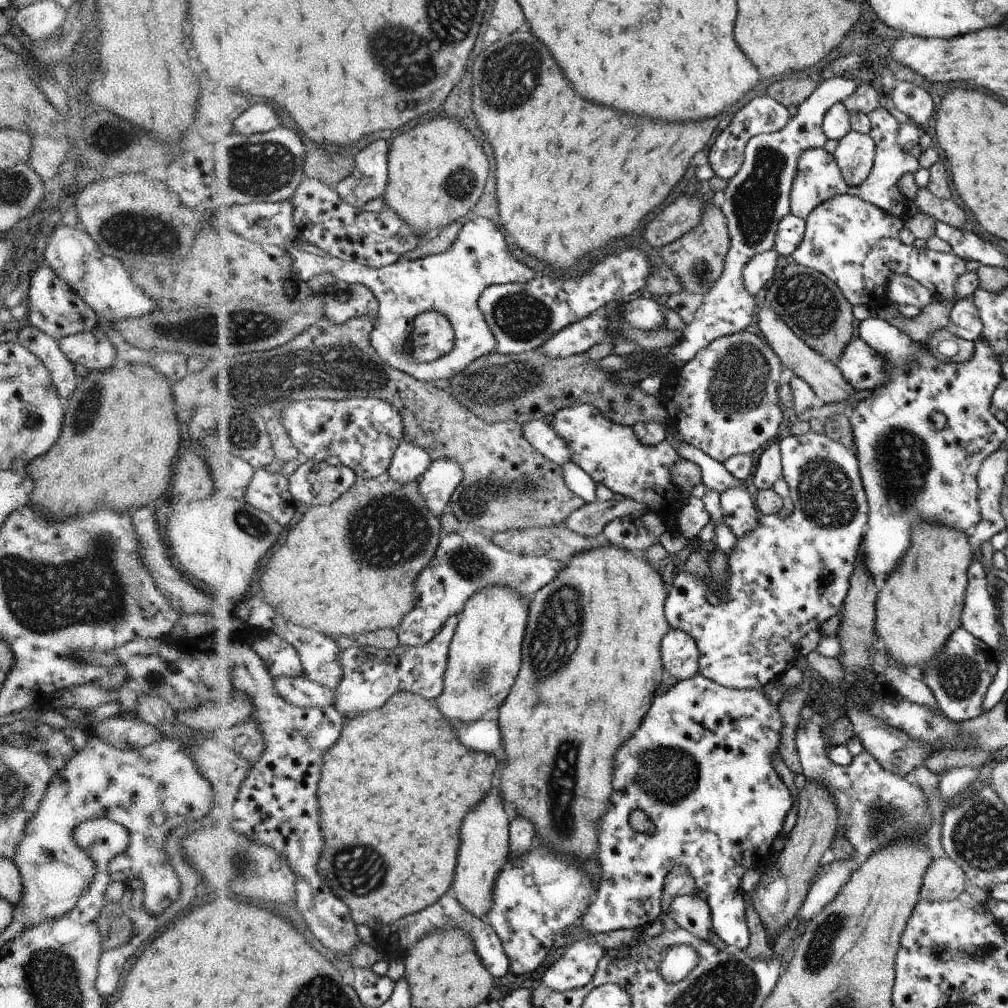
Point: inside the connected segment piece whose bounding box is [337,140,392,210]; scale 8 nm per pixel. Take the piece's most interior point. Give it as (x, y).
(370, 180)

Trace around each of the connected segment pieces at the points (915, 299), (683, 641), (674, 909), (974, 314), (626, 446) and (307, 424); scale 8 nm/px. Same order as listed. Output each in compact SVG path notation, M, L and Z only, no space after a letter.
M894 274L888 287L889 299L896 305L912 305L923 309L934 299L929 287L906 274Z
M671 628L661 642L666 670L679 681L692 678L700 672L700 648L693 635Z
M698 894L678 896L666 913L680 928L710 943L709 933L714 934L713 914L706 897Z
M973 297L958 299L954 303L947 328L954 336L973 343L980 338L984 324L978 316L978 306Z
M573 404L558 409L549 418L549 423L572 450L572 462L589 474L596 484L604 484L613 493L644 504L644 508L663 516L668 528L677 532L676 513L682 500L674 484L674 466L683 458L670 442L646 446L638 438L634 426L622 426L622 423L606 418L597 404Z
M308 399L292 402L282 412L284 424L307 460L325 461L336 456L353 468L359 480L372 480L389 472L406 438L401 410L384 399Z

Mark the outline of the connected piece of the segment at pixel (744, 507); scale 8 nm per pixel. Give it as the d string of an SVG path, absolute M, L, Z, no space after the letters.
M746 487L728 488L719 494L724 521L736 538L744 538L758 524L760 513L756 510Z

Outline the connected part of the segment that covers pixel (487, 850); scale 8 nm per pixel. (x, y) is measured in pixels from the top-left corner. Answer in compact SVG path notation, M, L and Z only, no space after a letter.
M492 790L490 794L486 794L486 798L482 798L482 806L478 806L478 810L474 810L470 818L466 818L466 826L462 826L462 858L457 868L458 878L454 884L454 891L457 899L466 907L469 914L480 919L485 919L493 909L495 885L504 870L506 856L508 856L508 822L510 820L504 810L504 802L504 795L498 790Z

